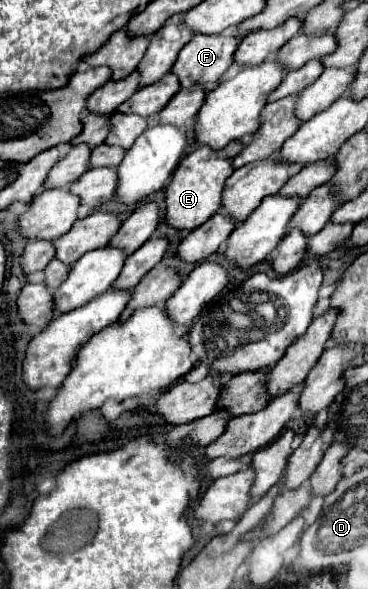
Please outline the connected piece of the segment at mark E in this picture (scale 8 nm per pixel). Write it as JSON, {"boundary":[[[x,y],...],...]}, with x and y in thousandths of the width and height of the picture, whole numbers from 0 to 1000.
{"boundary":[[[630,241],[592,258],[571,255],[560,248],[543,248],[533,258],[511,261],[500,272],[484,275],[462,312],[451,316],[446,374],[457,384],[467,384],[478,390],[527,390],[598,357],[609,309],[636,292],[630,272],[652,255],[658,255],[658,241]]]}

